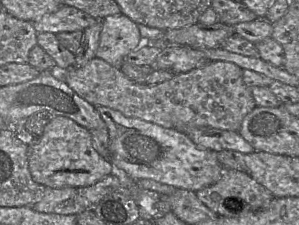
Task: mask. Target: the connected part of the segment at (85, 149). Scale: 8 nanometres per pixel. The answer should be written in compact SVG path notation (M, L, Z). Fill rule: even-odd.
M55 116L44 128L35 144L28 149L28 167L35 182L49 188L81 188L95 184L102 178L114 173L114 165L102 157L94 148L88 129L65 116Z

